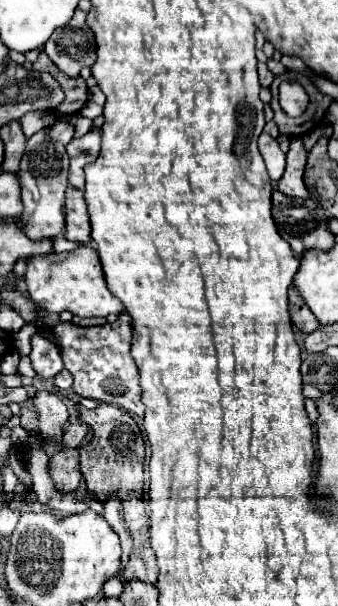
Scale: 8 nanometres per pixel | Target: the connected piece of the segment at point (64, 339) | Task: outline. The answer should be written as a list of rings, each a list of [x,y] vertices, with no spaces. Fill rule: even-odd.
[[[119,314],[115,324],[103,326],[79,326],[73,322],[59,322],[59,336],[55,342],[61,348],[61,358],[65,368],[73,374],[73,392],[81,398],[93,398],[97,402],[111,402],[121,406],[133,416],[145,414],[145,404],[141,402],[139,370],[131,356],[133,340],[133,320],[129,314]]]

